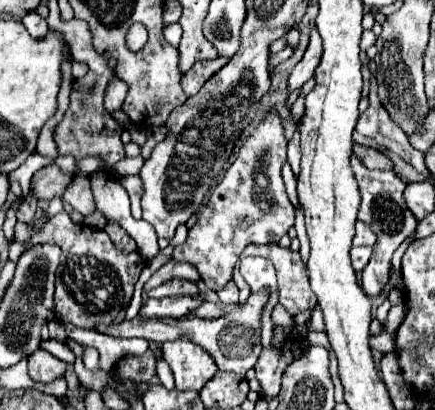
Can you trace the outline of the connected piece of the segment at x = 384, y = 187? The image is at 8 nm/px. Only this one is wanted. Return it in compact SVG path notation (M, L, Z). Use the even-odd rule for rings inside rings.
M352 157L352 169L356 173L356 181L358 181L358 187L360 187L360 197L362 197L362 203L360 203L360 209L358 209L358 219L364 221L364 223L370 223L372 229L378 231L378 241L374 245L372 259L362 271L362 289L364 289L364 293L368 297L378 297L384 291L384 287L386 287L386 283L390 279L392 255L400 247L400 243L408 235L414 233L416 219L408 211L408 207L404 207L402 193L404 193L406 185L400 181L400 177L396 177L394 171L388 171L388 173L370 171L356 157Z

